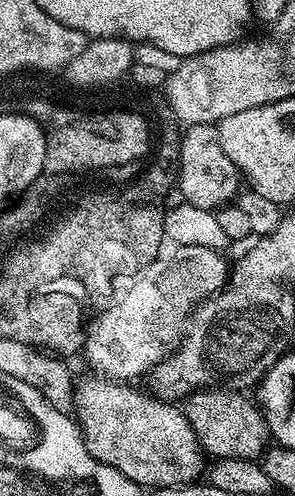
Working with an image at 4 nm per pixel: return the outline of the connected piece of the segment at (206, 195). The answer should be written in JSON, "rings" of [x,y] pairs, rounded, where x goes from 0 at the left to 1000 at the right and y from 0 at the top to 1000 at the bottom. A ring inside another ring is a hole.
{"rings":[[[647,248],[614,270],[617,290],[597,339],[597,377],[617,383],[614,399],[705,427],[776,411],[790,403],[780,399],[807,385],[814,355],[800,333],[773,325],[773,308],[746,300],[736,262],[705,248]]]}

